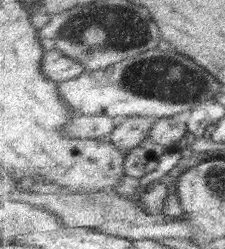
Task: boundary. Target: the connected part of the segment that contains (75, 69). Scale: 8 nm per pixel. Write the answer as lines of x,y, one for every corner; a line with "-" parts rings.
57,47
54,50
46,51
43,68
45,68
48,79
59,83
77,79
87,72
83,62
65,55

